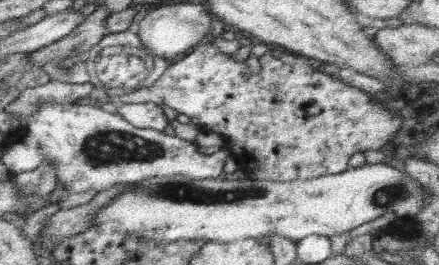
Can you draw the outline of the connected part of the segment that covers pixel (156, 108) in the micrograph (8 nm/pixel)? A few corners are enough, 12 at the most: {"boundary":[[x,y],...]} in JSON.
{"boundary":[[152,102],[118,105],[118,114],[140,129],[163,132],[170,122]]}

